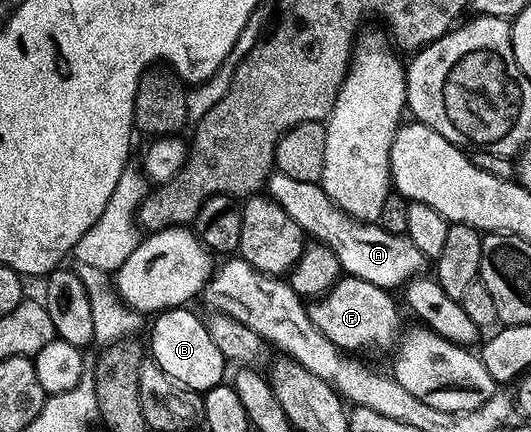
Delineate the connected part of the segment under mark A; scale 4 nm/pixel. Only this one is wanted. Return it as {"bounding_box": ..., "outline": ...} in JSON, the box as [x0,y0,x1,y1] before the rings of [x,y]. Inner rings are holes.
{"bounding_box":[267,171,429,291],"outline":[[[275,171],[272,172],[268,179],[267,191],[270,197],[283,206],[285,211],[302,227],[306,236],[309,236],[312,240],[321,241],[334,249],[344,274],[361,278],[391,291],[394,290],[393,287],[398,286],[400,288],[408,284],[414,277],[426,272],[425,267],[429,265],[429,261],[413,245],[407,234],[389,232],[376,222],[360,222],[357,218],[352,218],[342,209],[338,209],[330,204],[325,189],[319,183],[299,182],[280,171]]]}

